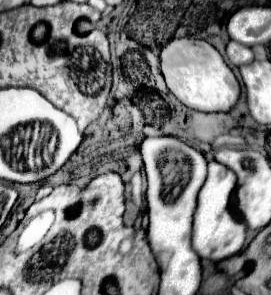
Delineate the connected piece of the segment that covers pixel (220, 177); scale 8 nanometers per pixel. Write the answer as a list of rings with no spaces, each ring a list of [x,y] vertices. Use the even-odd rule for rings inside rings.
[[[216,160],[208,162],[208,178],[198,192],[198,206],[194,212],[194,226],[192,226],[192,248],[202,260],[220,262],[224,258],[238,254],[244,248],[246,226],[244,222],[236,220],[234,214],[230,212],[230,200],[234,188],[236,188],[236,174]]]

